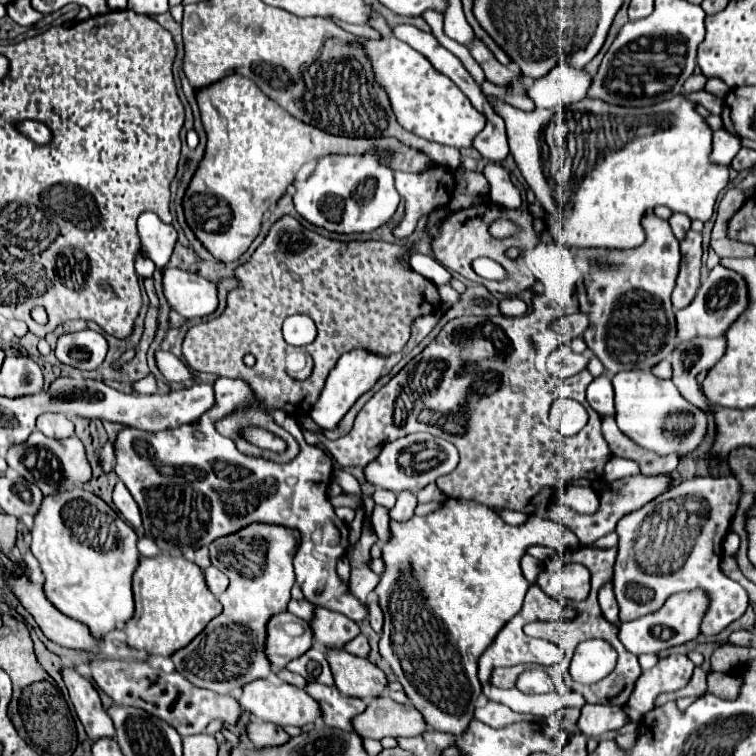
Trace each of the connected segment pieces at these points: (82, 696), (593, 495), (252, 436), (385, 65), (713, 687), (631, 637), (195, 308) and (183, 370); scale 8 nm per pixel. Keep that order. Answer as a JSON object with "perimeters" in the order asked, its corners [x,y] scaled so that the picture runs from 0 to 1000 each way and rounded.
{"perimeters":[[[[91,880],[83,885],[83,901],[91,911],[91,922],[118,978],[131,980],[134,975],[152,975],[149,954],[139,943],[126,909]]],[[[753,642],[747,649],[739,652],[739,663],[747,671],[753,671],[753,673],[758,673],[763,679],[774,679],[774,681],[790,679],[790,673],[795,668],[790,649],[784,644],[779,644],[779,642],[776,644]]],[[[329,565],[329,567],[324,567],[324,570],[321,570],[321,575],[324,575],[324,581],[327,581],[327,583],[332,583],[335,589],[348,591],[348,594],[358,594],[358,597],[377,597],[377,591],[380,591],[374,581],[369,581],[369,578],[358,575],[356,570],[351,570],[351,567],[345,567],[345,565]]],[[[504,20],[493,22],[491,36],[501,38],[507,52],[501,54],[483,52],[483,67],[493,81],[499,110],[509,115],[517,131],[525,160],[544,176],[570,184],[575,189],[597,192],[604,197],[623,194],[626,181],[631,181],[631,176],[636,176],[636,171],[644,163],[642,152],[623,139],[623,134],[594,102],[575,94],[573,86],[557,70],[546,67],[538,57],[522,52]]],[[[940,888],[938,896],[935,896],[935,906],[938,906],[935,914],[946,917],[946,919],[951,919],[956,925],[975,922],[972,903],[967,901],[967,893],[962,893],[962,890],[946,890],[946,888]]],[[[917,779],[911,784],[893,784],[890,790],[885,790],[885,795],[880,795],[874,808],[845,816],[843,821],[821,824],[819,845],[827,853],[827,858],[840,866],[872,864],[877,858],[903,853],[927,837],[925,829],[927,829],[927,821],[930,821],[930,813],[935,811],[935,806],[938,806],[938,790],[930,779]]],[[[221,353],[216,358],[216,380],[226,406],[247,422],[274,419],[290,403],[287,377],[245,356]]],[[[208,464],[208,483],[210,483],[210,491],[224,504],[242,504],[242,507],[253,507],[255,504],[253,488],[239,475],[234,475],[229,467]]]]}

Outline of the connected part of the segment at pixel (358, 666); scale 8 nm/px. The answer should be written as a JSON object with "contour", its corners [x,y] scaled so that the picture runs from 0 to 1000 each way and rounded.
{"contour":[[[440,858],[433,864],[443,906],[454,919],[472,925],[504,922],[512,911],[509,890],[485,872],[467,869],[456,858]]]}

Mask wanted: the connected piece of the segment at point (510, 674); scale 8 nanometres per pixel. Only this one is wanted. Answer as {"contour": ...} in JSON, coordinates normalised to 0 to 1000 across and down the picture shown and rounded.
{"contour":[[[684,880],[684,882],[657,882],[652,885],[652,893],[649,893],[649,906],[655,909],[663,909],[663,911],[679,911],[681,909],[681,901],[684,896],[700,885],[702,880]]]}

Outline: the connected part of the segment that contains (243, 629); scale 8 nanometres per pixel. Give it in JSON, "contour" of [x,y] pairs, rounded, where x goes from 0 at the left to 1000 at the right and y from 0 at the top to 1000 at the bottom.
{"contour":[[[340,692],[276,721],[279,745],[303,763],[303,776],[290,790],[295,811],[247,856],[229,866],[234,888],[258,909],[306,917],[329,901],[351,898],[364,890],[351,869],[351,827],[356,816],[380,808],[380,798],[385,795],[385,776],[390,771],[385,742],[393,718],[396,705],[390,700]]]}

